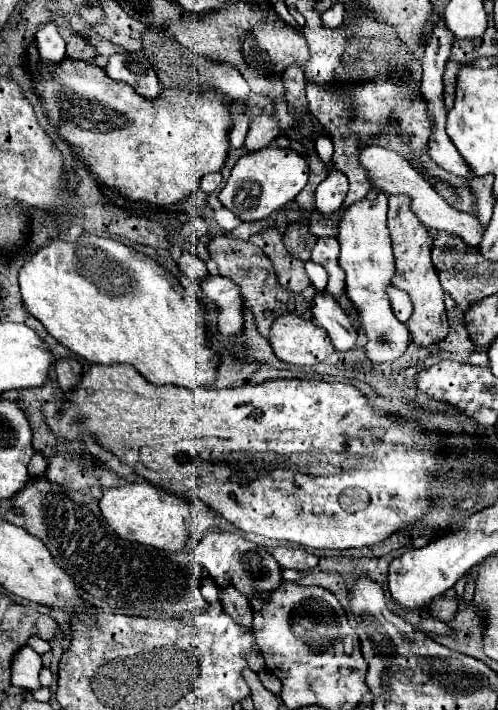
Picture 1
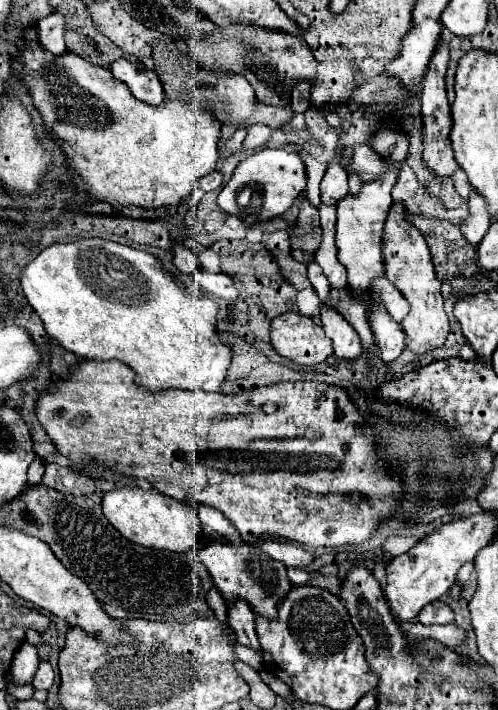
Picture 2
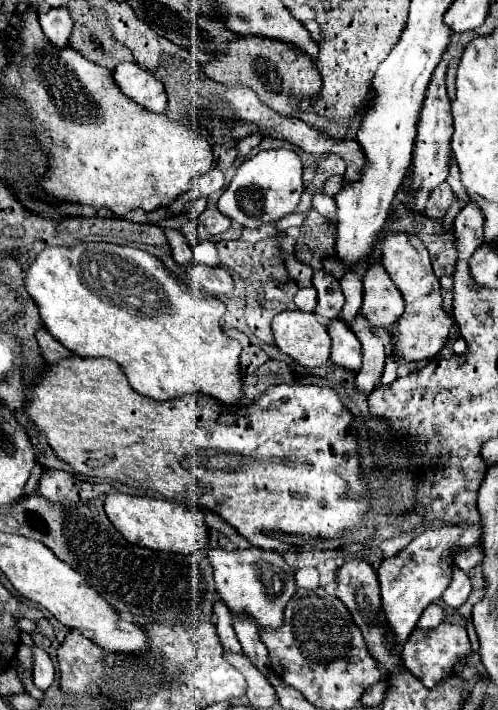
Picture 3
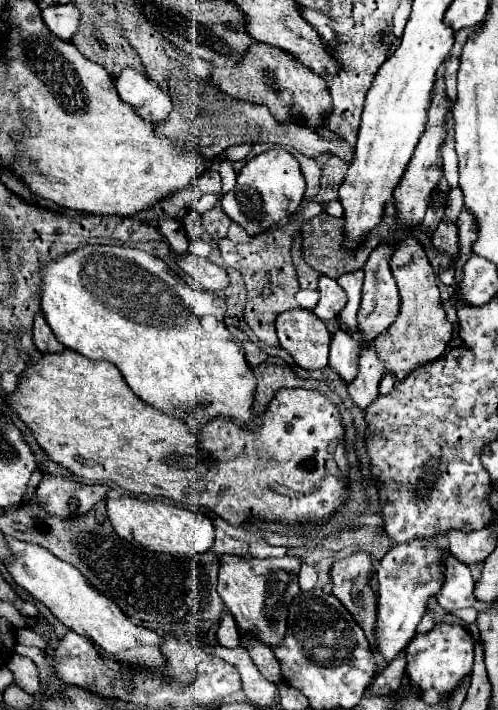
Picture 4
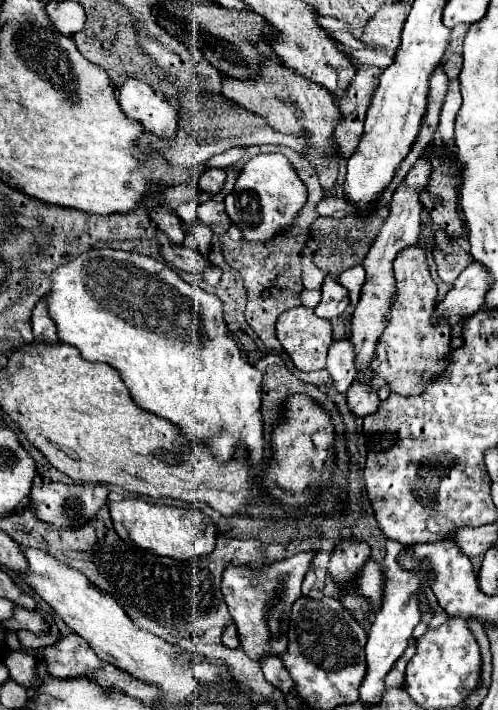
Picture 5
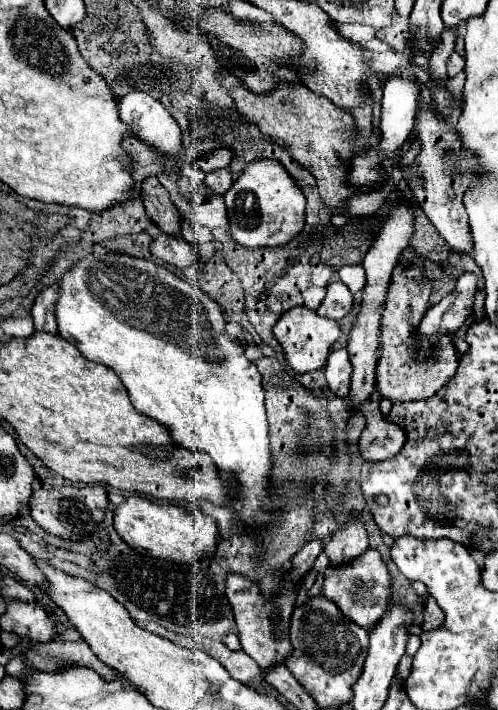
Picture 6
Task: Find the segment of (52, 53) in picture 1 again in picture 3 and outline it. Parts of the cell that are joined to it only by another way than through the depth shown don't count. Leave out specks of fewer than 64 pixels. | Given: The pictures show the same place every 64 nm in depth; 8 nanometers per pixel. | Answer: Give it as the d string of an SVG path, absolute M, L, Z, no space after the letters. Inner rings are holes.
M52 8L46 14L40 14L40 26L56 48L66 48L68 46L68 36L72 30L72 18L66 8Z

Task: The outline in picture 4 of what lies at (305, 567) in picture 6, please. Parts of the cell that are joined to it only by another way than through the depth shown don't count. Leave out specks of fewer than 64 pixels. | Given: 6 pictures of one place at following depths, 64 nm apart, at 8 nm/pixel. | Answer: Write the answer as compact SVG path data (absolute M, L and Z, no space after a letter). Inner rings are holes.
M220 556L220 572L218 572L218 594L224 600L226 610L234 616L240 632L252 632L260 642L268 646L276 646L282 642L286 632L286 616L288 604L300 592L298 588L298 572L302 560L284 556L284 558L266 558L260 560L256 556Z

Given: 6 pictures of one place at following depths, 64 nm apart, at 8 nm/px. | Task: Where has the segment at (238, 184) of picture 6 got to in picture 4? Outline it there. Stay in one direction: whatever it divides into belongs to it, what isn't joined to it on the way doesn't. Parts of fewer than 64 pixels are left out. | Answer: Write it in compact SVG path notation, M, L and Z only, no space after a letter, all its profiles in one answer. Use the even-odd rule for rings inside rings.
M272 148L250 158L242 166L236 178L236 188L222 196L220 206L230 216L230 220L240 224L248 234L258 234L272 224L278 224L296 214L304 198L304 188L306 184L298 160L282 148Z

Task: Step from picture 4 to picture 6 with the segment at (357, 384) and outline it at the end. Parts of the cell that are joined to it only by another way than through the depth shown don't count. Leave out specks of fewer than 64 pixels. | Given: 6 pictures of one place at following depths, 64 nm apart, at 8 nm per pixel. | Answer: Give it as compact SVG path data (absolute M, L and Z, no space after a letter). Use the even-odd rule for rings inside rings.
M372 398L364 400L364 404L352 404L354 414L362 414L366 418L366 428L360 436L360 454L366 460L384 460L400 452L406 442L402 428L382 420L380 404Z

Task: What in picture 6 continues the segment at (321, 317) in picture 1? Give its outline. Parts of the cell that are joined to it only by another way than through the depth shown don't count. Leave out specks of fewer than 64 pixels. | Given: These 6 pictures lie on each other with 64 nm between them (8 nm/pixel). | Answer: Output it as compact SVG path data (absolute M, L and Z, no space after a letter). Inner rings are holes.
M346 348L332 350L326 364L326 380L328 388L338 394L346 396L350 392L350 378L352 378L352 366L350 366L350 354Z

